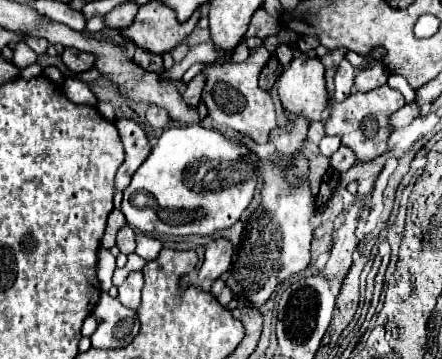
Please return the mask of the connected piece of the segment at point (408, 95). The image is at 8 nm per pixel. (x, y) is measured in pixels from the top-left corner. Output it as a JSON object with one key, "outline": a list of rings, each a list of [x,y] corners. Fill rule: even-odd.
{"outline":[[[391,74],[387,84],[389,84],[391,88],[399,90],[399,92],[405,96],[405,102],[413,102],[413,100],[415,100],[415,90],[409,86],[409,82],[407,82],[403,76],[399,76],[399,74]]]}

